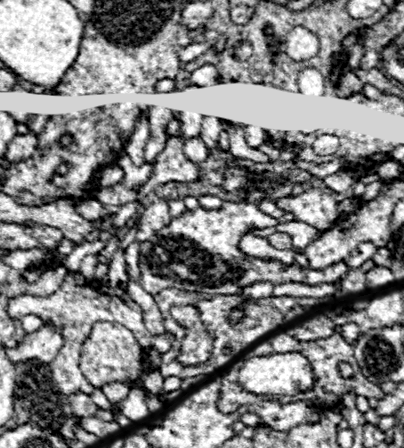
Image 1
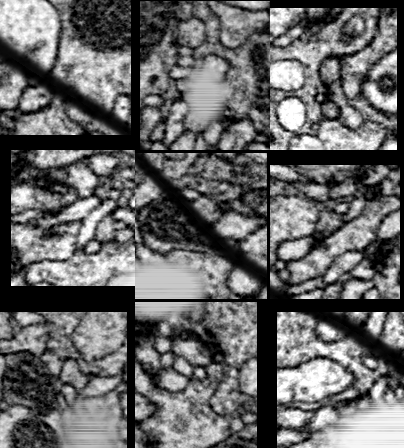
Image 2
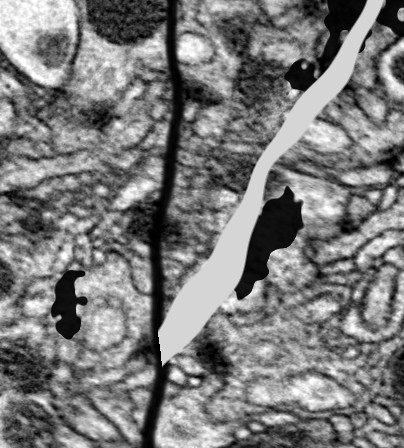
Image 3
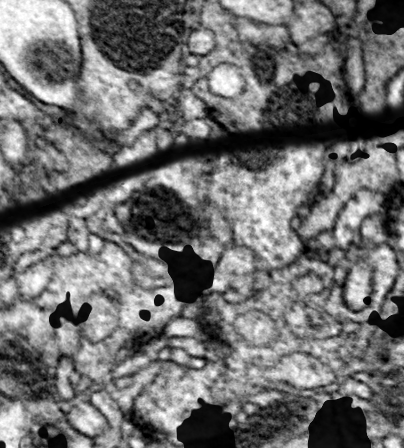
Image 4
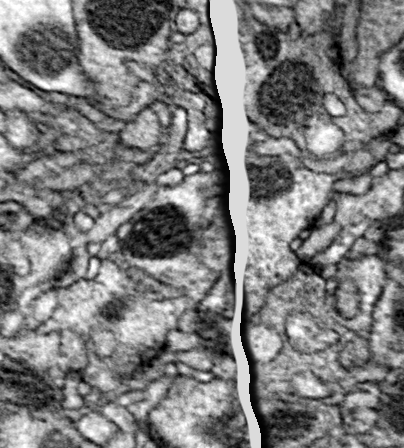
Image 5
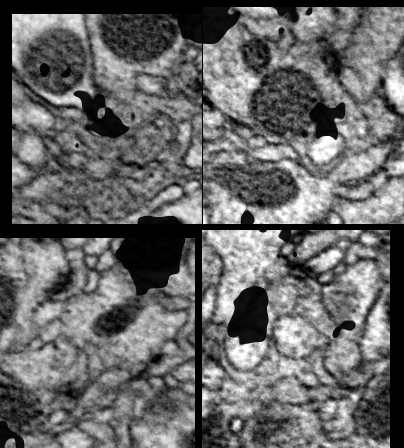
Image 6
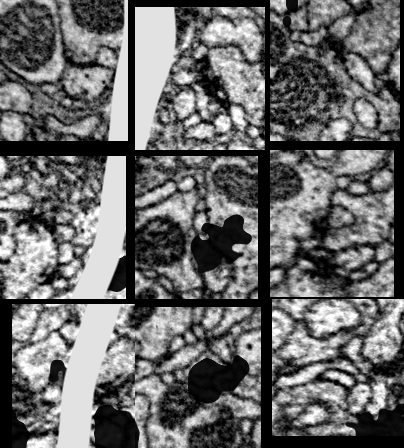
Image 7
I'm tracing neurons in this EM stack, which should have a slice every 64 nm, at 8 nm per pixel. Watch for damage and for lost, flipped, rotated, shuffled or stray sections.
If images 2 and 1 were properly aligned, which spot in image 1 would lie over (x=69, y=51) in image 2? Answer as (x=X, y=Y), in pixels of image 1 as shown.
(x=89, y=48)

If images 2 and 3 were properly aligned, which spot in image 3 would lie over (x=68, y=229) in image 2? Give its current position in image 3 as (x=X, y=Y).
(x=49, y=246)

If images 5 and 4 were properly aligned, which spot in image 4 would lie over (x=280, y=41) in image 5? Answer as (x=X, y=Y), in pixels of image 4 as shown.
(x=276, y=64)

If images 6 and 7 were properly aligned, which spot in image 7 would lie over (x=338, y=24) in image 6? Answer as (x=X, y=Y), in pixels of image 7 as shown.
(x=343, y=10)

